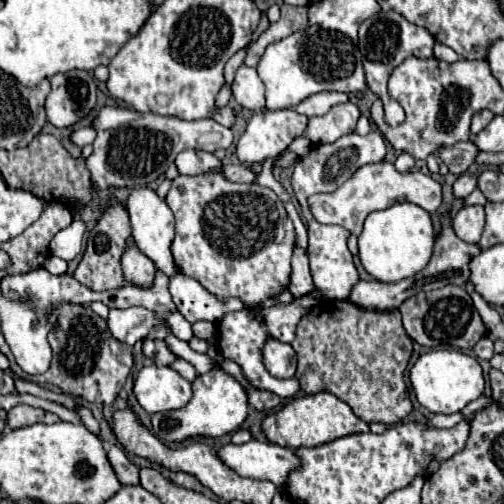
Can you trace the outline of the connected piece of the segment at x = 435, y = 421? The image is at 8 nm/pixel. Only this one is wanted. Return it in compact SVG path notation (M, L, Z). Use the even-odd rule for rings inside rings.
M436 414L436 416L432 416L432 418L426 422L426 426L428 426L428 428L452 428L452 426L456 426L460 420L462 420L460 414L452 414L452 416Z

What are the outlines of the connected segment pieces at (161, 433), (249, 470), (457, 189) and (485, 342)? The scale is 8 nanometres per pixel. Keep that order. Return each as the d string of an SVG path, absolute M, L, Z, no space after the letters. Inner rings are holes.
M214 368L208 374L202 374L194 380L192 384L194 396L192 400L178 408L178 410L166 410L166 412L156 412L150 416L152 420L152 434L164 442L182 442L186 438L220 438L224 434L234 432L248 414L248 398L244 388L222 368Z
M248 440L244 444L224 444L216 450L216 456L238 476L272 480L278 488L284 488L284 476L296 468L296 456L292 456L292 448L258 440Z
M462 174L462 176L460 176L460 180L456 180L456 182L454 182L454 186L452 186L454 198L458 198L458 200L466 198L466 196L476 188L476 184L478 184L476 176L472 176L472 174Z
M488 336L480 338L480 340L476 342L476 346L474 346L474 354L476 354L480 360L490 360L492 354L494 354L494 344L492 344L492 340L490 340Z

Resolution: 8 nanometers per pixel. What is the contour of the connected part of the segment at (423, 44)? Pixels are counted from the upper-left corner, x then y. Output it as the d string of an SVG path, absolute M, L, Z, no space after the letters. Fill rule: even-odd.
M380 12L360 24L360 52L362 52L362 64L366 72L366 84L368 90L372 90L380 100L388 100L386 94L386 82L392 74L392 70L402 64L406 58L416 56L416 58L432 58L432 46L434 46L434 36L416 24L410 24L404 16L398 12Z

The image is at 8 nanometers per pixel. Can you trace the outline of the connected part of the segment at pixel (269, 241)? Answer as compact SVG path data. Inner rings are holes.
M210 172L174 178L166 204L176 218L172 254L178 270L198 280L218 300L238 298L244 310L262 322L262 302L290 284L290 260L296 246L292 220L276 192L258 184L234 184L222 172Z

